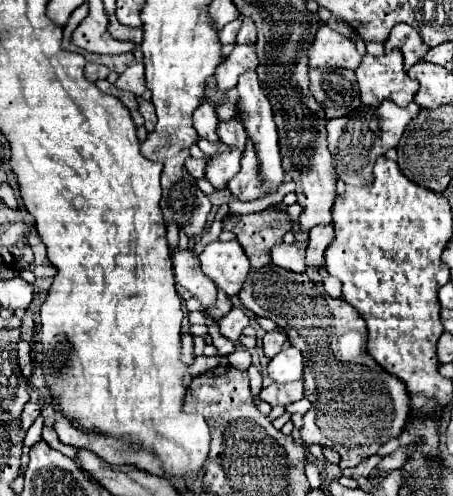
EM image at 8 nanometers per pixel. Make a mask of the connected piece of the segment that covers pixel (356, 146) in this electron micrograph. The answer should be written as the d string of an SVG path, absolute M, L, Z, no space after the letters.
M389 100L381 102L379 106L361 106L349 116L327 120L327 132L329 132L329 152L333 154L333 166L337 176L345 184L369 184L375 158L385 154L389 148L395 148L407 128L407 124L419 114L421 106L411 102L409 106L401 108Z

